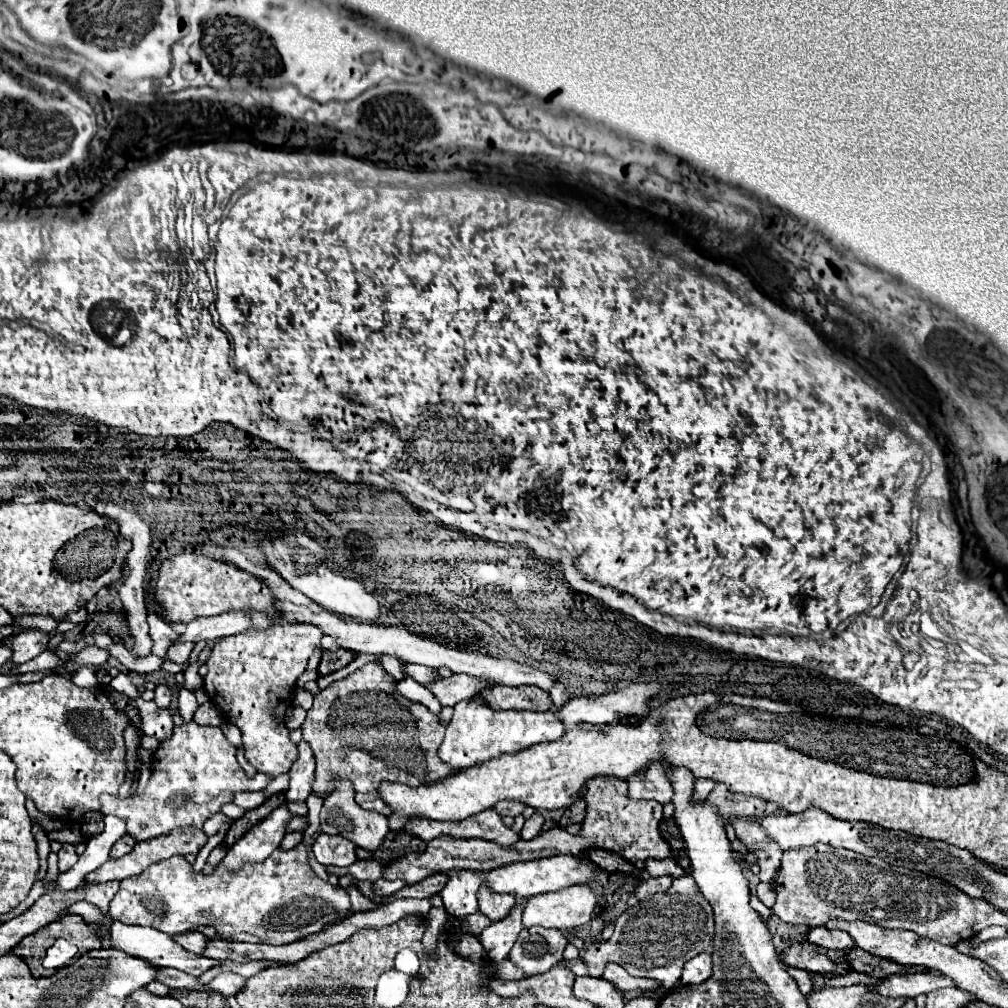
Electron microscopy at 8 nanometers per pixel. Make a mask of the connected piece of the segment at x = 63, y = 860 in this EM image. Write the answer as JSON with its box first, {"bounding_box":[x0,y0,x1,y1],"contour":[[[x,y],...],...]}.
{"bounding_box":[57,844,77,870],"contour":[[[63,844],[61,850],[57,852],[57,856],[59,856],[59,870],[69,870],[69,866],[73,866],[77,862],[73,844]]]}

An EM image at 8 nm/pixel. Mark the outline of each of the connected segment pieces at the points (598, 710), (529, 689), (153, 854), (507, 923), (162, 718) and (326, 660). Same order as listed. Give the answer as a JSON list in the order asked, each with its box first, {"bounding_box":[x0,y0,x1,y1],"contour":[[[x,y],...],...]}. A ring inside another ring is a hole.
[{"bounding_box":[555,684,659,730],"contour":[[[633,684],[625,690],[619,690],[619,692],[609,692],[609,694],[601,694],[601,696],[581,696],[581,698],[571,698],[567,700],[563,706],[559,706],[555,710],[557,718],[563,722],[565,730],[569,728],[577,728],[581,722],[589,722],[589,724],[607,724],[607,722],[617,722],[619,718],[623,716],[639,716],[643,718],[645,716],[645,710],[647,710],[647,702],[653,694],[657,694],[659,686],[657,684]]]},{"bounding_box":[477,686,551,712],"contour":[[[495,686],[477,694],[491,710],[535,710],[545,712],[551,708],[549,694],[537,686]]]},{"bounding_box":[85,828,207,882],"contour":[[[179,828],[173,830],[169,836],[161,836],[161,838],[151,838],[145,842],[137,842],[135,848],[121,856],[121,858],[109,858],[103,866],[99,866],[97,870],[93,870],[93,874],[89,874],[89,878],[85,878],[85,882],[107,882],[107,880],[123,880],[135,874],[141,874],[149,864],[171,858],[171,856],[185,856],[185,854],[197,854],[201,850],[201,846],[207,842],[207,836],[203,830],[195,830],[195,828]]]},{"bounding_box":[479,902,523,962],"contour":[[[517,902],[507,918],[503,918],[503,920],[499,920],[495,924],[489,924],[481,932],[479,940],[481,940],[489,960],[497,962],[497,960],[505,960],[507,958],[507,954],[509,954],[511,946],[515,944],[519,932],[523,930],[521,914],[523,914],[523,904]]]},{"bounding_box":[135,696,173,742],"contour":[[[141,696],[135,700],[135,704],[141,716],[143,734],[153,736],[159,742],[173,734],[173,718],[169,708],[159,708],[155,702],[145,702]]]},{"bounding_box":[317,648,357,676],"contour":[[[339,648],[337,652],[325,652],[323,658],[321,658],[321,664],[319,664],[317,672],[319,672],[319,676],[327,676],[327,674],[331,674],[331,672],[347,666],[355,658],[357,658],[357,652],[345,650],[345,648]]]}]

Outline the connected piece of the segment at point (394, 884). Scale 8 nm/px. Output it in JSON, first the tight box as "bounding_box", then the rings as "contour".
{"bounding_box":[373,880,405,896],"contour":[[[377,880],[373,882],[373,892],[375,896],[391,896],[393,892],[401,890],[405,886],[405,882],[401,880]]]}

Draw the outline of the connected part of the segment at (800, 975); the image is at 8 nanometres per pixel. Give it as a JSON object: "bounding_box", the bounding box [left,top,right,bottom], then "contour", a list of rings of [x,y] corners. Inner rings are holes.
{"bounding_box":[787,968,817,994],"contour":[[[789,968],[789,970],[787,970],[787,974],[797,982],[799,990],[801,990],[803,994],[807,994],[807,992],[813,988],[813,976],[817,976],[817,974],[813,974],[813,972],[799,970],[799,968]]]}

